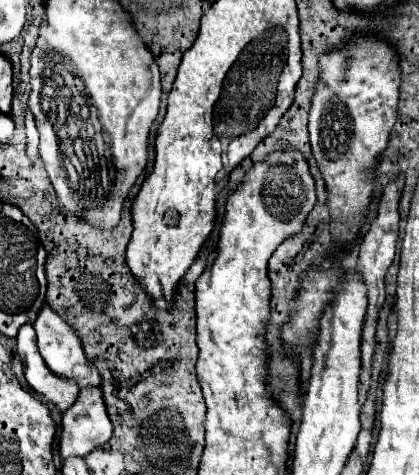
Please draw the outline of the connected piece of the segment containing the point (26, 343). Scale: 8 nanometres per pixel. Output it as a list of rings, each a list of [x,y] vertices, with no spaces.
[[[25,324],[19,328],[17,350],[23,360],[25,378],[27,378],[29,386],[37,394],[41,394],[43,400],[55,404],[61,412],[65,408],[69,408],[69,404],[73,404],[73,400],[77,400],[77,392],[79,392],[77,382],[57,376],[45,366],[45,360],[41,358],[39,350],[37,350],[37,338],[35,338],[33,324]]]

